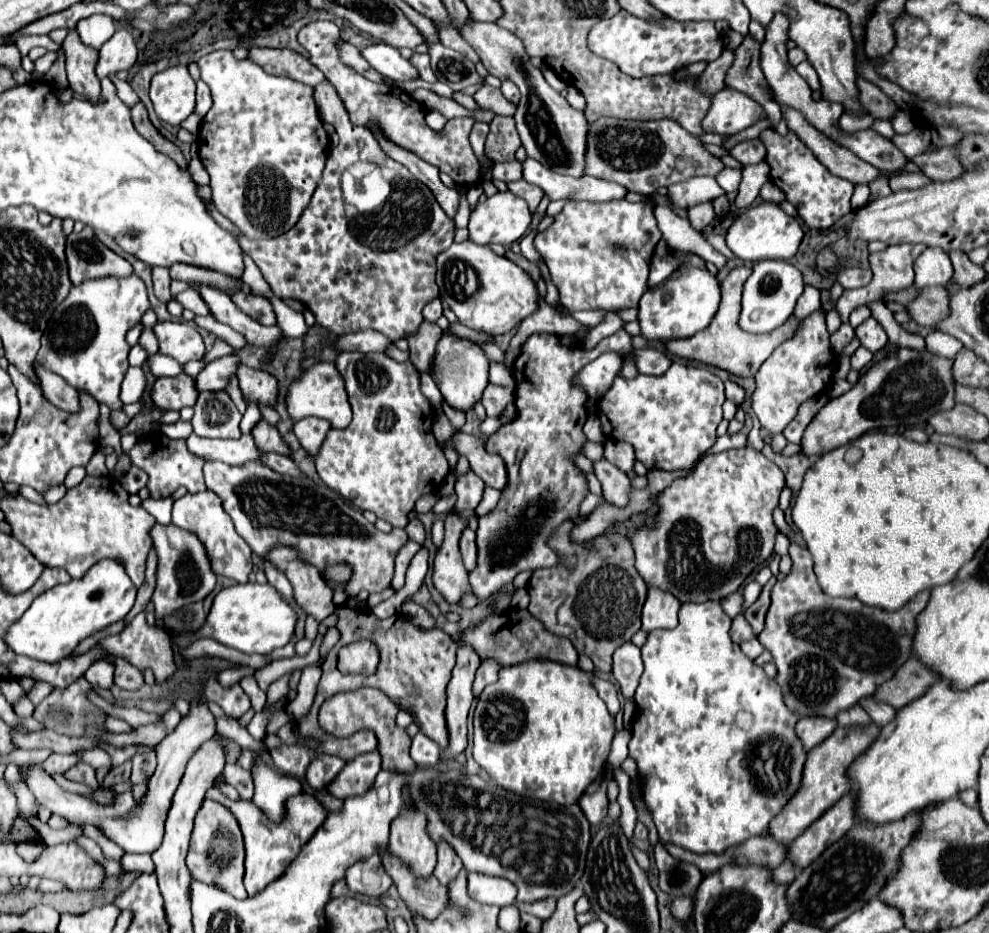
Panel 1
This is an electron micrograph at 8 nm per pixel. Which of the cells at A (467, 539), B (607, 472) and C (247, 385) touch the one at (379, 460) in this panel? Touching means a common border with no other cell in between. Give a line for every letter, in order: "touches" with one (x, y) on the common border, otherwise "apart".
A: apart
B: apart
C: apart

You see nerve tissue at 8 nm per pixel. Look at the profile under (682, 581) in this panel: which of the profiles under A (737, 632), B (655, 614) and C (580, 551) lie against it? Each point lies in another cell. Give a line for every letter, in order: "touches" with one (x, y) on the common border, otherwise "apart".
A: apart
B: touches (667, 590)
C: touches (635, 561)

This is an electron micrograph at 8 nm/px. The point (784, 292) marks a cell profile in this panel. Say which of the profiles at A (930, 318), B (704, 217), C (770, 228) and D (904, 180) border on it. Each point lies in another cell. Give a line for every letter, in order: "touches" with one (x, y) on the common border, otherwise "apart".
A: apart
B: apart
C: touches (772, 259)
D: apart

